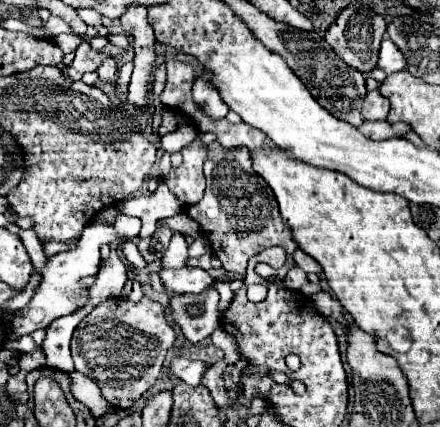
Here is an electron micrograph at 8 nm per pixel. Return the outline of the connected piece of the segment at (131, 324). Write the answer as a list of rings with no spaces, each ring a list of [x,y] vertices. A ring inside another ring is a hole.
[[[143,295],[139,303],[109,299],[97,305],[75,329],[71,355],[75,369],[95,381],[111,407],[129,409],[161,373],[163,361],[175,343],[175,329],[167,323],[163,305]]]

